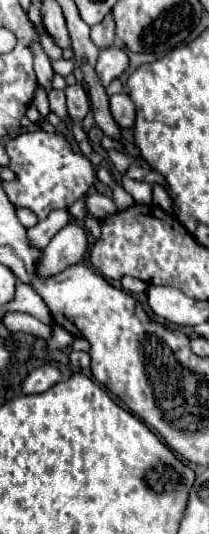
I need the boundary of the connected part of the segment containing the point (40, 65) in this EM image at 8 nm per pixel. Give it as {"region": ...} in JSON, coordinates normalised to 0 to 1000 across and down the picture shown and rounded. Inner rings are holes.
{"region":[[[153,77],[144,92],[163,99],[163,133],[182,140],[182,155],[211,159],[239,170],[239,152],[249,152],[249,140],[258,140],[239,110],[230,110],[230,103],[211,99],[211,92],[201,92],[201,84],[182,77]]]}

